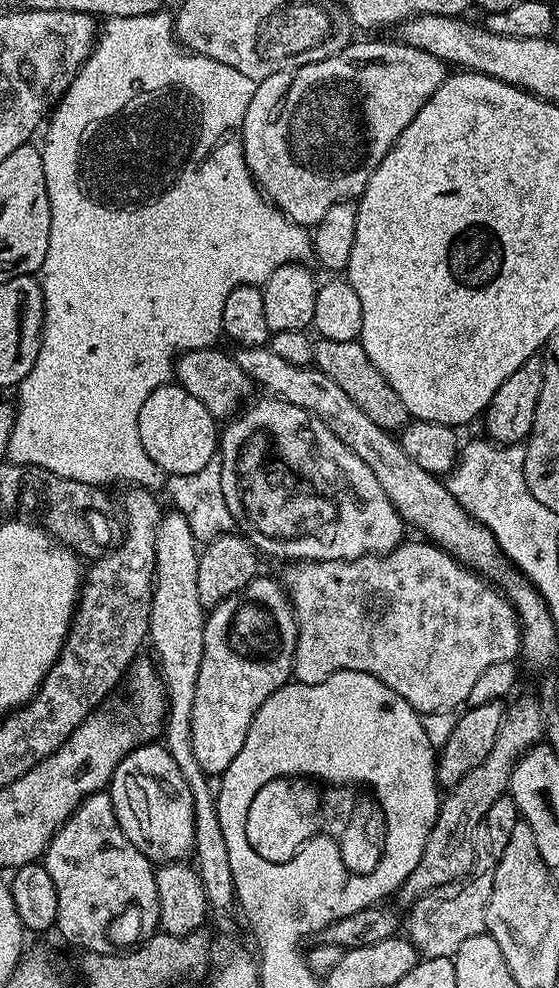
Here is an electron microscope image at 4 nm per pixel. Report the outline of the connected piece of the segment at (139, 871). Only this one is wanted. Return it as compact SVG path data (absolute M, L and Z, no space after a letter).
M101 790L90 794L72 811L72 817L64 821L45 850L42 863L44 869L54 881L54 890L58 890L58 914L56 928L72 944L77 944L84 952L110 952L114 945L108 937L112 923L123 914L124 908L136 904L136 920L140 923L140 936L147 938L157 931L160 922L160 903L156 885L156 868L126 838L120 829L116 811L112 805L111 795Z

